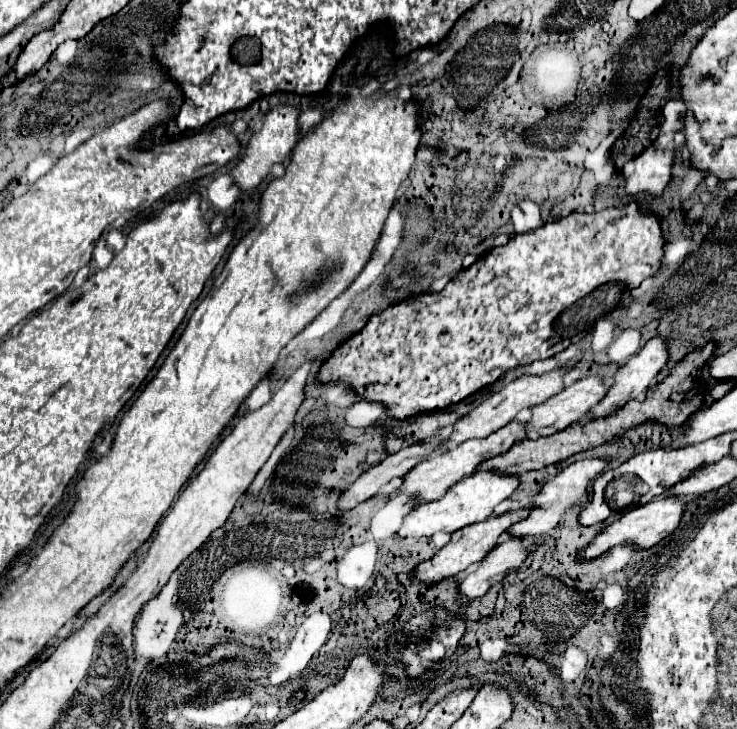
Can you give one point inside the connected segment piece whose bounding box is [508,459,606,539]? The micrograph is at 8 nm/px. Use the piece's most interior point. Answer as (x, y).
(569, 488)

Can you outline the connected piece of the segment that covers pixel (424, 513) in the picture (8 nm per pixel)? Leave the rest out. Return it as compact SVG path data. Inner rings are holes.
M482 471L476 475L470 475L462 481L458 481L454 487L450 487L450 491L446 491L446 495L438 501L430 501L424 505L418 505L416 509L412 509L400 529L396 531L398 537L432 537L440 531L444 533L454 533L462 527L468 527L472 523L484 521L486 517L492 515L492 509L502 503L508 495L512 495L512 491L518 487L518 477L516 475L500 475L496 471Z

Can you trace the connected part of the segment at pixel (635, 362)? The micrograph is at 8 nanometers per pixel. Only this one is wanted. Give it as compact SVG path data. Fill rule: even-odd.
M652 339L652 341L648 341L642 349L640 349L640 353L638 355L634 355L628 363L624 363L620 369L618 369L618 373L614 375L614 383L612 383L612 387L608 389L608 393L604 395L604 399L594 407L594 409L590 409L578 423L580 425L586 425L588 421L594 421L594 417L606 417L606 415L612 415L614 411L618 411L618 409L622 409L628 401L632 401L632 399L638 399L654 381L656 381L656 377L658 377L658 373L660 373L660 369L666 365L666 361L668 361L668 349L666 349L666 343L662 343L662 339Z

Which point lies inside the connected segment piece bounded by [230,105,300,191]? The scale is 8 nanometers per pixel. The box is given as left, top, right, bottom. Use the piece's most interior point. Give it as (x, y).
(274, 142)

